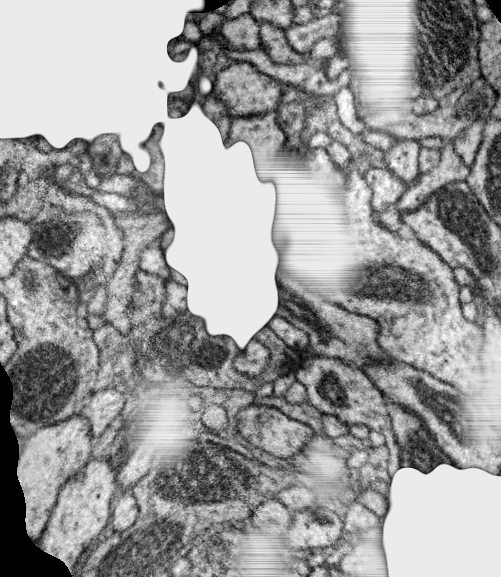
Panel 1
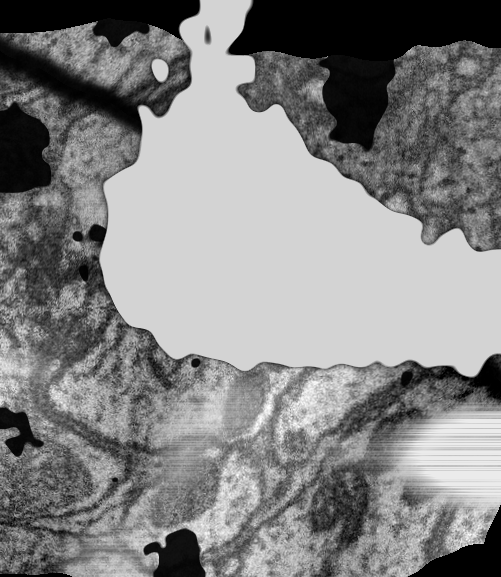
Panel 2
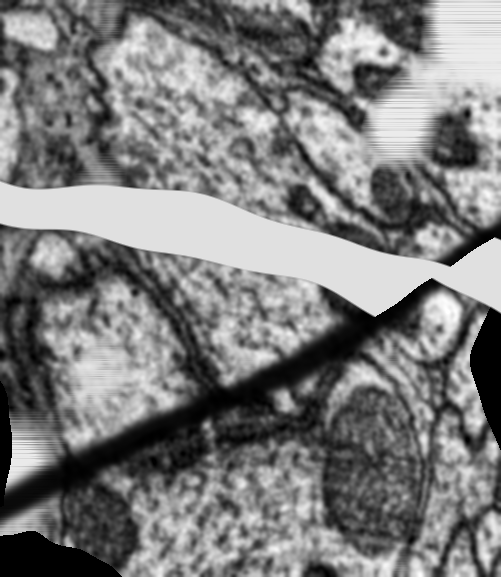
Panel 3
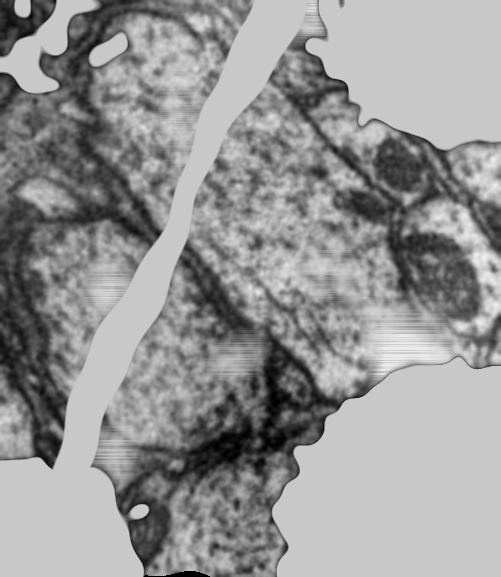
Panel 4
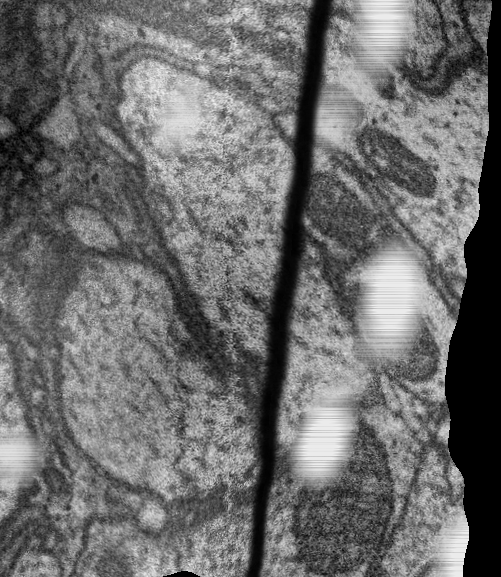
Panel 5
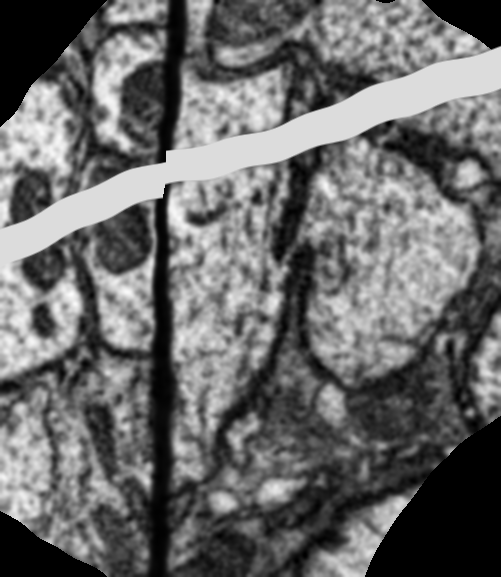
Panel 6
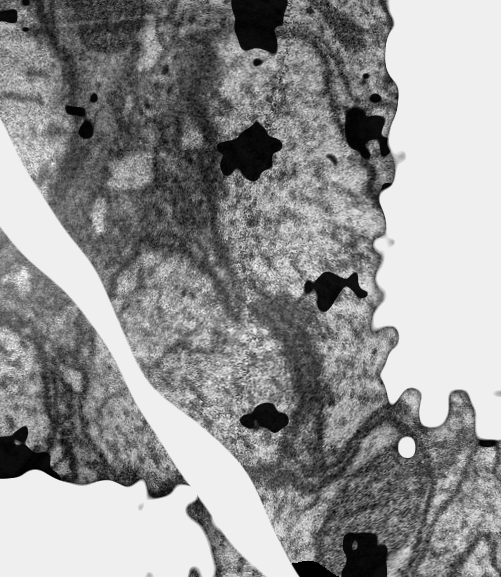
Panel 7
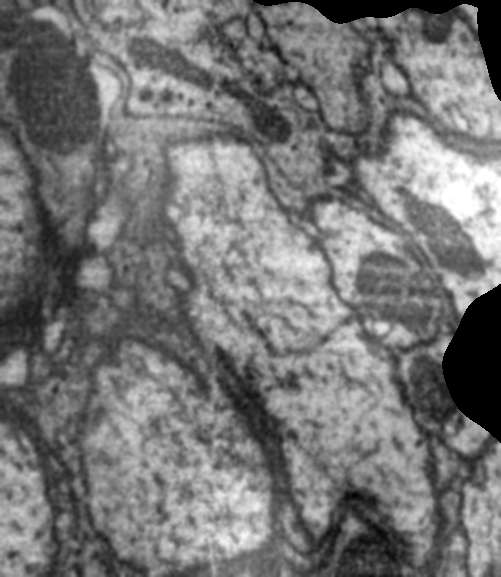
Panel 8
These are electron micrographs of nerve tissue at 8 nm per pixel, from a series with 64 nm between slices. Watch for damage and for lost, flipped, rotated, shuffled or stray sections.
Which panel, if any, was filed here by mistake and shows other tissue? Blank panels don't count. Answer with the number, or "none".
1

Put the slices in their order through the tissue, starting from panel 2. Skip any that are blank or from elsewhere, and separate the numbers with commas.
2, 3, 4, 5, 6, 7, 8

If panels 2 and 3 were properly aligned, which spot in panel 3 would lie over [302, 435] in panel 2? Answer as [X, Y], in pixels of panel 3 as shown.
[376, 174]

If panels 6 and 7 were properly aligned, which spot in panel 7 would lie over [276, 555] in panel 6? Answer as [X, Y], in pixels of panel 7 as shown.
[69, 50]

